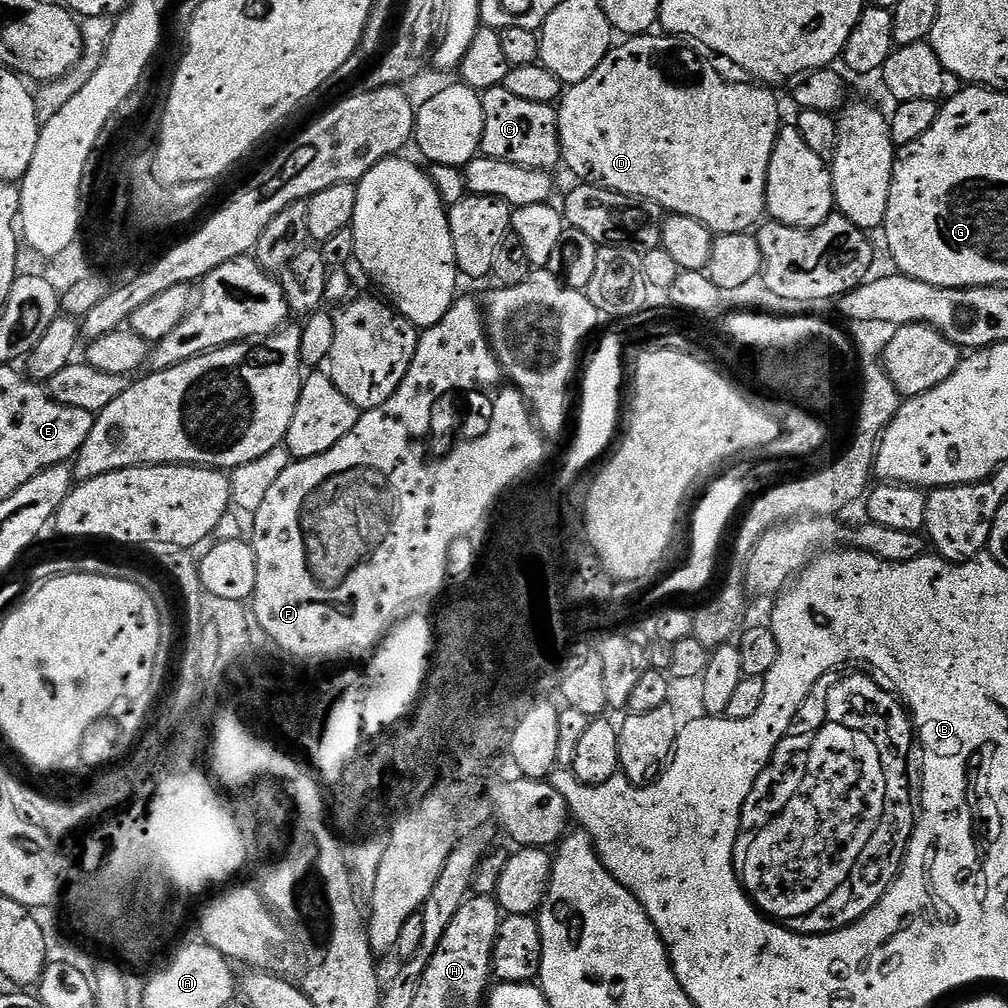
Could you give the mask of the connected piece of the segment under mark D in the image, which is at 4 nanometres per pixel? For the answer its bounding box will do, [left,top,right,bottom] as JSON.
[556,35,782,236]

